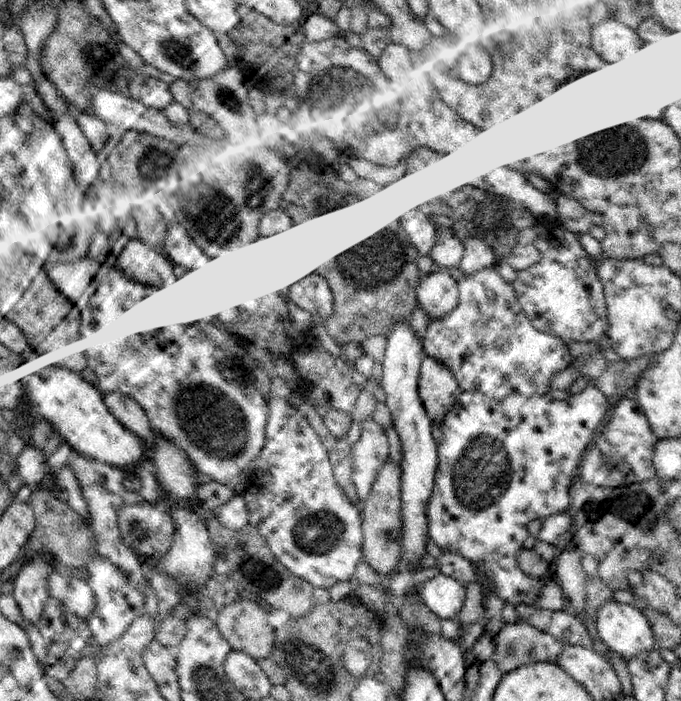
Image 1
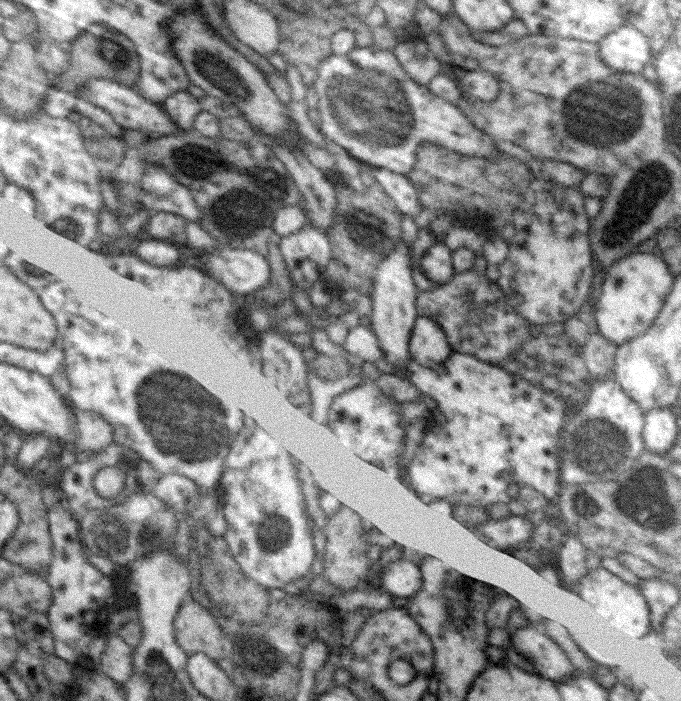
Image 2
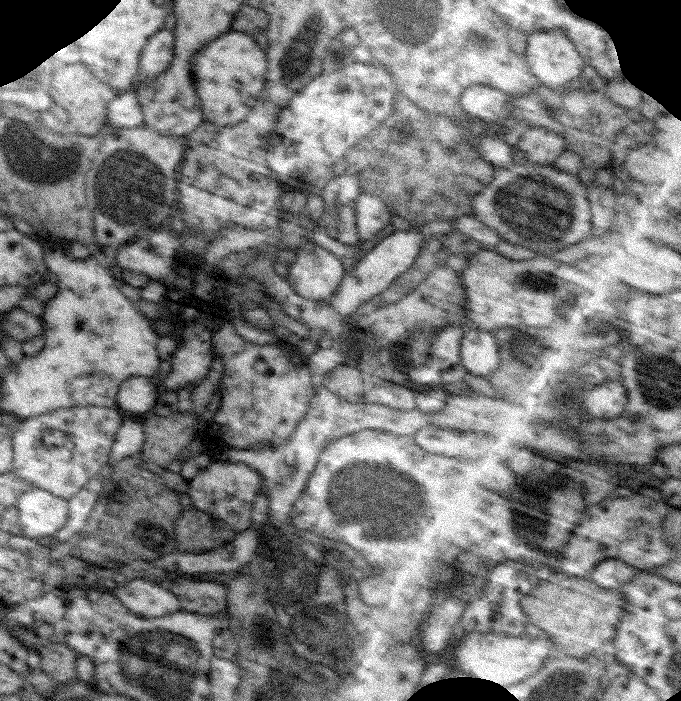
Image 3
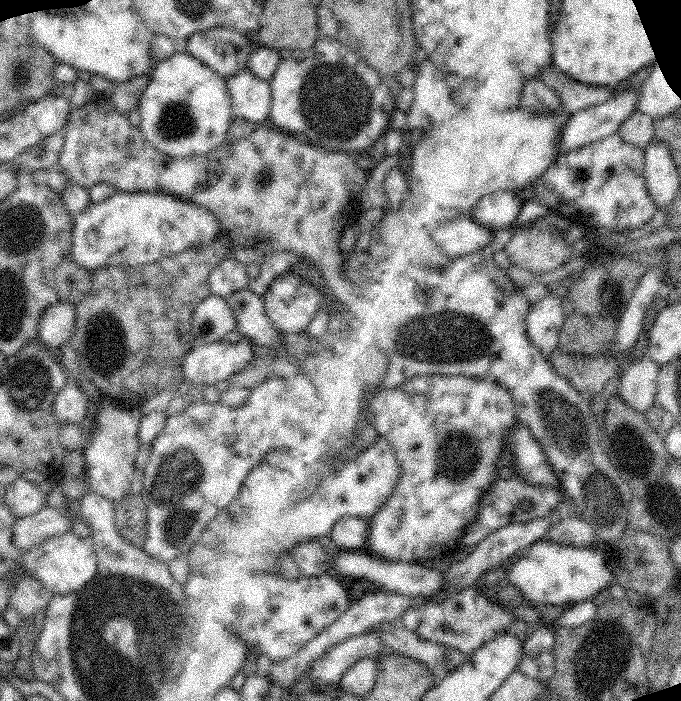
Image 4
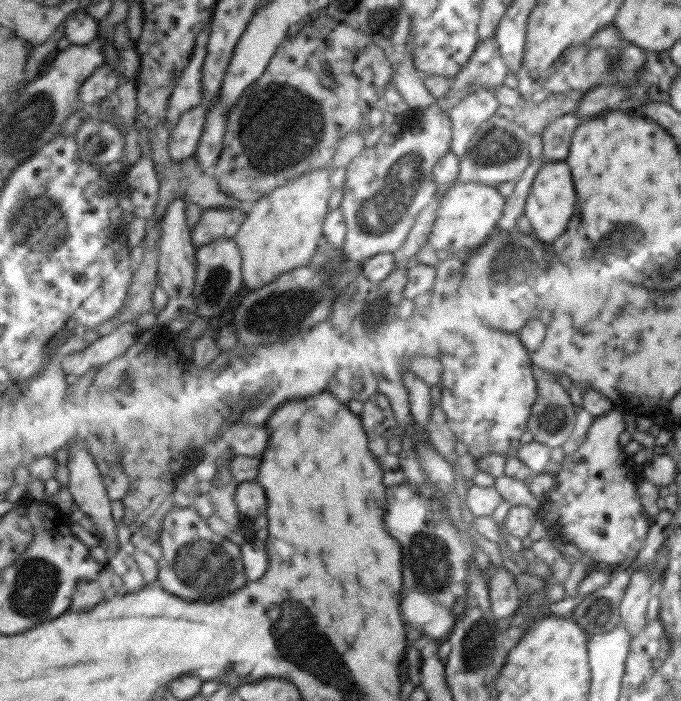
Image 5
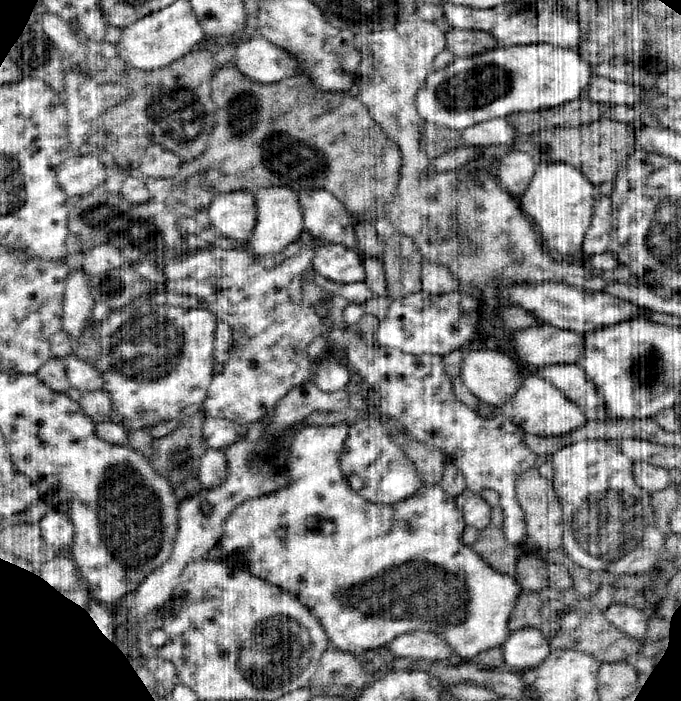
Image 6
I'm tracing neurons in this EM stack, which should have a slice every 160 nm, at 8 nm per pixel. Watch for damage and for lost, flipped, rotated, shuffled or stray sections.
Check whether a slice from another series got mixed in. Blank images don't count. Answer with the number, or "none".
5

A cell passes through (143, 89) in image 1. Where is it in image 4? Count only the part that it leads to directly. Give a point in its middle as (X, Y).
(280, 616)

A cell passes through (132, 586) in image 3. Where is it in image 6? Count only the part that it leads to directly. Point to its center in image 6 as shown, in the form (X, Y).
(524, 650)

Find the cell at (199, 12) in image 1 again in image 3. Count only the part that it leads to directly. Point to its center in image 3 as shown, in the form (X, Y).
(648, 266)

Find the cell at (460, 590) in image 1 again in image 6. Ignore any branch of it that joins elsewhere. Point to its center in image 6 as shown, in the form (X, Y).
(494, 376)

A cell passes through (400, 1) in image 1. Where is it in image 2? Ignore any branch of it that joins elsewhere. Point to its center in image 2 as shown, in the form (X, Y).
(556, 97)

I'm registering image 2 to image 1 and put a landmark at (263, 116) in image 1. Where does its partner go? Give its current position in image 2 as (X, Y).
(289, 114)

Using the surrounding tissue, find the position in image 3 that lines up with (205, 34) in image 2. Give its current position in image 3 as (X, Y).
(670, 324)

